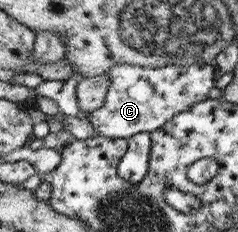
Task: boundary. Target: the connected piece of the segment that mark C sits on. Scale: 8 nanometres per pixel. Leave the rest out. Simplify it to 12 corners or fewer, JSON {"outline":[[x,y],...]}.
{"outline":[[214,63],[116,65],[89,120],[101,136],[152,133],[208,99]]}

